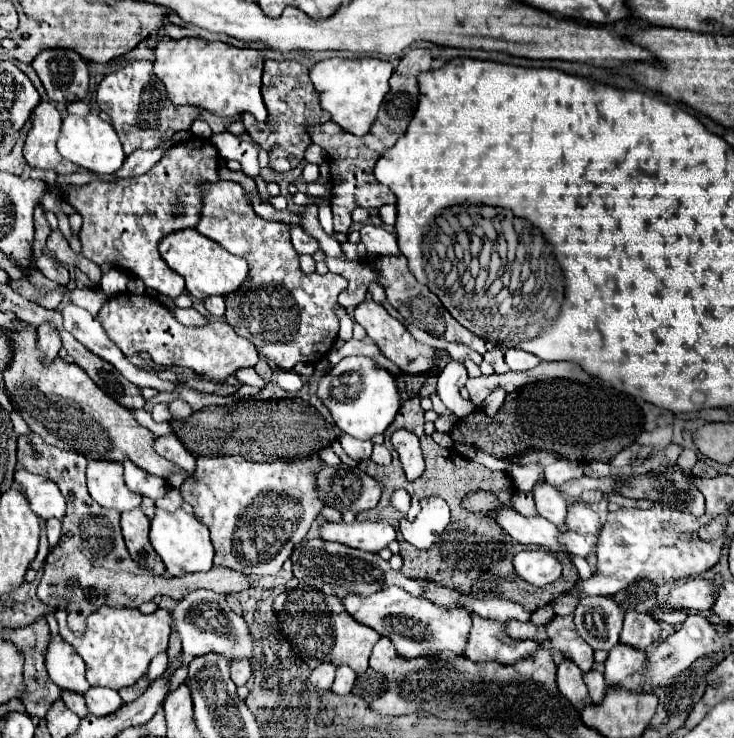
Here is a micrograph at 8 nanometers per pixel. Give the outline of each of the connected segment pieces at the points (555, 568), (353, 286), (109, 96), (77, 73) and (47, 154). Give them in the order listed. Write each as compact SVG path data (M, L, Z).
M530 549L522 551L514 557L516 573L528 581L528 583L542 587L553 583L562 573L562 566L559 560L550 551Z
M326 257L326 265L332 273L339 274L348 281L348 288L346 288L338 296L338 303L344 308L356 307L365 299L365 294L370 283L378 283L384 287L386 291L386 299L388 303L404 317L406 323L428 331L434 337L444 337L446 341L454 341L454 343L464 343L468 347L472 347L474 351L478 351L480 355L486 353L486 343L482 337L470 333L466 327L462 327L440 303L440 299L422 283L418 283L414 279L414 275L408 269L406 257L376 257L372 263L349 261L348 259L338 257Z
M132 61L120 71L106 75L98 85L96 101L98 107L110 115L126 155L136 149L156 149L162 139L190 129L192 121L200 113L198 107L170 105L164 85L152 75L152 61Z
M46 49L32 61L50 101L74 103L88 93L88 65L70 49Z
M38 103L30 119L32 127L24 143L26 163L36 169L54 171L58 175L68 175L78 171L78 167L72 161L66 161L56 149L62 117L54 107L54 103Z

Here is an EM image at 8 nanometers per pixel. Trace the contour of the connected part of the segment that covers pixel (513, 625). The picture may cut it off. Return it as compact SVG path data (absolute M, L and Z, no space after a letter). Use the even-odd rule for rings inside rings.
M506 621L506 631L510 633L510 637L518 637L518 639L536 639L536 625L532 623L520 623L520 621Z

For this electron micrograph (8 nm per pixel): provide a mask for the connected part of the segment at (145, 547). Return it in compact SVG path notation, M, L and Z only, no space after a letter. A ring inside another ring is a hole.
M140 507L122 513L122 533L132 559L144 567L150 567L156 575L160 575L166 573L166 569L158 553L154 553L152 543L148 541L148 529L150 529L150 521Z

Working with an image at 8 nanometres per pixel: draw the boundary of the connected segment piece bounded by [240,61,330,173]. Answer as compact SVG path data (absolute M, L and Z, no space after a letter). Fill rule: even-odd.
M266 61L262 77L262 97L268 109L268 119L260 123L252 119L252 115L242 115L240 121L252 141L268 151L268 167L276 173L284 173L294 169L304 159L304 151L312 143L306 129L318 123L326 123L330 115L320 107L320 99L310 83L308 69L298 61Z

